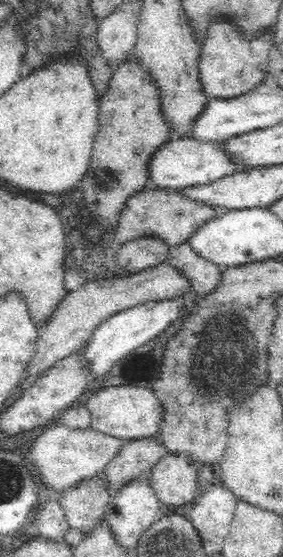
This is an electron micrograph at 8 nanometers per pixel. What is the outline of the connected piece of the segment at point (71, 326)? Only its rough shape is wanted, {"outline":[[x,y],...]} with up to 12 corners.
{"outline":[[166,261],[81,284],[37,331],[37,381],[114,313],[194,291]]}

